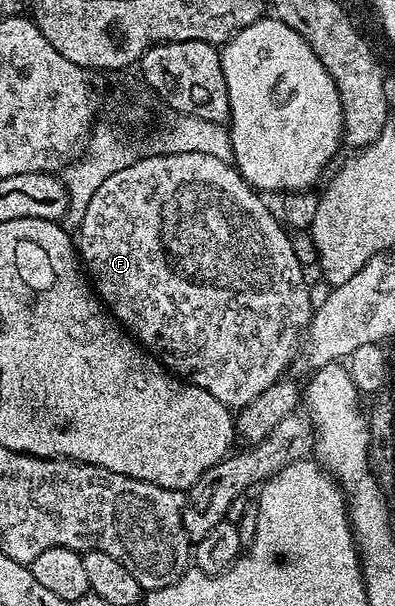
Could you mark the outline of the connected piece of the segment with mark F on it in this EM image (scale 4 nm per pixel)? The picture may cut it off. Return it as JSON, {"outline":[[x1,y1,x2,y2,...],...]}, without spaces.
{"outline":[[198,153,141,155,123,167,123,171,115,171,115,175,106,179,99,186,99,191,91,195,91,203,87,203,87,215,83,215,80,230,75,237,84,272,104,308,112,314,117,324,128,332,140,348,156,357,172,376,215,395,219,403,228,405,233,411,251,403,251,399,259,399,259,395,263,395,263,391,267,391,267,387,271,387,284,374,281,372,288,367,289,356,292,353,294,356,303,327,308,326,315,308,315,301,309,298,309,289,305,286,301,261,285,234,286,226,280,220,277,222,272,211,257,197,260,197,258,190,248,185,232,164,215,159,214,156]]}

